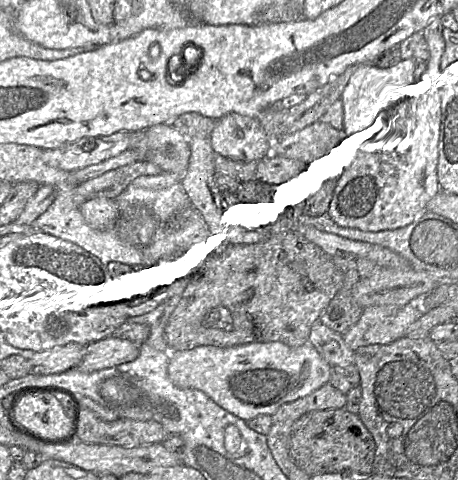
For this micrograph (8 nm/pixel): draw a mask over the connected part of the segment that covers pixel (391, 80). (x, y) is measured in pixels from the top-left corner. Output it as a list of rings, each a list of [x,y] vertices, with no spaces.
[[[406,59],[389,69],[381,69],[376,64],[359,65],[351,75],[342,94],[344,104],[344,130],[347,135],[357,135],[375,122],[381,124],[383,113],[403,100],[414,95],[413,71],[416,63]]]

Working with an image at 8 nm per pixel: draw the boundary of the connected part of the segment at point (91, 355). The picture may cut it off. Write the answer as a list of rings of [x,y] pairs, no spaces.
[[[117,333],[103,337],[88,344],[87,352],[76,368],[92,373],[131,362],[139,356],[141,345]]]

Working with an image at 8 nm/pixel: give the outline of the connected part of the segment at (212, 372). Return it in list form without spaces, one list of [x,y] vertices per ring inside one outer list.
[[[253,342],[234,347],[198,346],[171,351],[168,376],[179,388],[204,392],[224,410],[248,421],[258,415],[273,415],[283,404],[307,396],[329,382],[331,365],[310,344],[291,347],[282,342]]]

